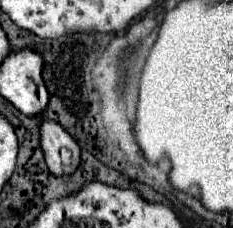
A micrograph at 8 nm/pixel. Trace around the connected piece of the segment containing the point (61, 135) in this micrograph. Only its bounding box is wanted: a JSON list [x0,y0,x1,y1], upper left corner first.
[39,118,81,176]

